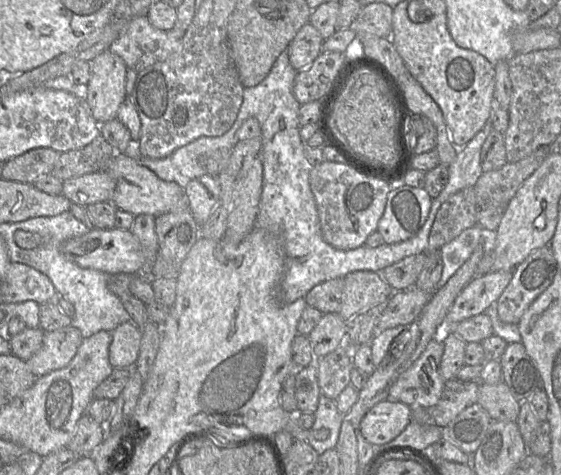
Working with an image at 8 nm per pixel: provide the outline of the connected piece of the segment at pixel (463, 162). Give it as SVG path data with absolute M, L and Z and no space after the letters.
M286 49L278 56L269 74L261 83L254 87L244 88L243 100L237 117L230 129L221 136L199 137L162 159L141 156L136 143L133 142L125 151L127 155L153 171L160 179L175 182L184 189L191 180L207 174L199 164L200 155L221 148L232 149L237 142L237 130L248 118L256 118L261 129L262 147L259 156L263 166L263 181L255 228L264 229L278 239L284 250L285 270L281 281L276 286L276 302L279 305L287 305L299 298L304 298L314 286L324 281L344 278L354 271L380 272L405 257L422 252L427 253L430 230L442 203L458 191L473 187L483 173L480 164L481 148L493 129L489 117L483 128L464 147L458 147L454 161L448 166L448 180L444 188L436 198L432 199L424 225L412 238L394 244L383 242L376 248L363 245L356 249L338 250L322 238L316 203L309 186L309 172L312 166L305 158L305 143L299 135L300 104L293 94L296 73L297 71L289 62Z

